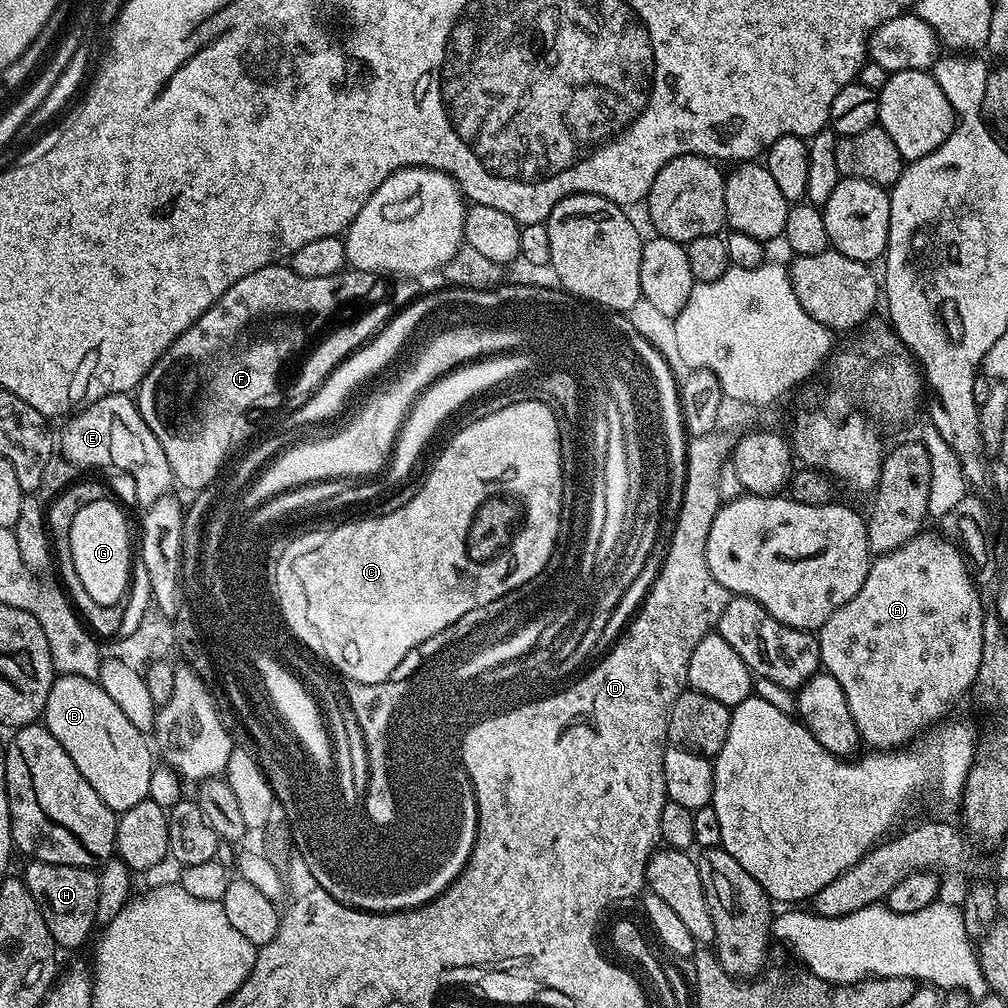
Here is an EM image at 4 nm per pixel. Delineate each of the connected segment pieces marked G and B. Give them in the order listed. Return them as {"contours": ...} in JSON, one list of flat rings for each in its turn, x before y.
{"contours":[[[109,498,82,506,74,517,74,526,70,526,70,559,74,562,74,570,78,570,82,586,86,586,86,594,102,606,121,603,120,599,128,588,128,579,132,576,132,560,134,564,134,540,132,544,128,520,114,500]],[[57,675,50,686,50,698,46,698,42,723,58,742,62,742,82,778,94,786,94,794,98,794,113,812,125,812,130,806,138,806,138,802,149,799,154,767,154,752,148,749,149,737,131,725,129,718,95,679]]]}

